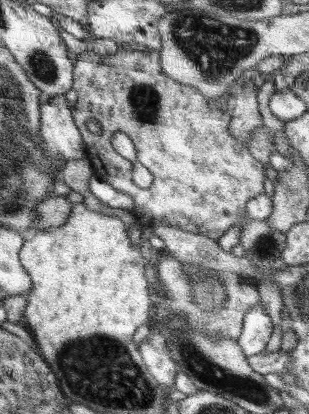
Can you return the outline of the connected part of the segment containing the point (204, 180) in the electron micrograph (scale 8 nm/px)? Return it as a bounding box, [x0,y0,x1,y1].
[72,45,266,241]

